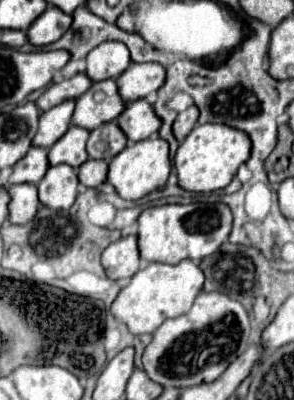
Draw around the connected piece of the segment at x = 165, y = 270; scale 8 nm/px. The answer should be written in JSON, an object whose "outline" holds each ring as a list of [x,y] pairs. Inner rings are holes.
{"outline":[[[182,260],[176,266],[150,262],[132,276],[128,286],[120,290],[118,298],[112,304],[112,314],[116,316],[116,320],[124,322],[132,334],[152,334],[164,320],[186,314],[200,294],[202,284],[204,274],[192,260]]]}

